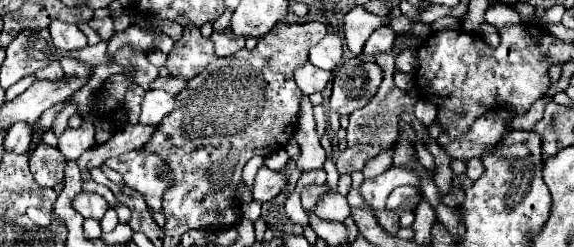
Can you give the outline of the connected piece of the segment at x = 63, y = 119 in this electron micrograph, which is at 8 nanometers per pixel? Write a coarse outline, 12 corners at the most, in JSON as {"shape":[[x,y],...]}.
{"shape":[[68,105],[58,113],[51,127],[60,137],[68,120],[76,113],[76,105]]}

